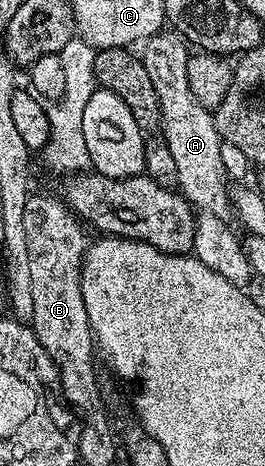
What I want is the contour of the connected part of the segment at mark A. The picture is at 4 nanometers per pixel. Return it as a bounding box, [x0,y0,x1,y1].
[140,31,231,218]

